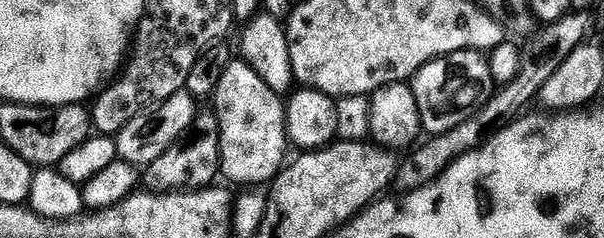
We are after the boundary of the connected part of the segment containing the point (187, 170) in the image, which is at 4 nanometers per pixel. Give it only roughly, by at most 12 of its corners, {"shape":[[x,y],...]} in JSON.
{"shape":[[217,111],[145,165],[151,192],[205,188],[222,171]]}

